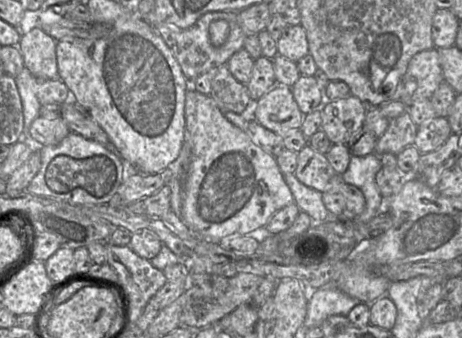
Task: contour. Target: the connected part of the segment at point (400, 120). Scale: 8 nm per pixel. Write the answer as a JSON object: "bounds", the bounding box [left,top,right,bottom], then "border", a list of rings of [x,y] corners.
{"bounds":[373,111,418,156],"border":[[[405,111],[389,120],[386,131],[375,142],[373,153],[378,156],[386,153],[398,155],[403,149],[414,144],[417,130],[418,126]]]}

